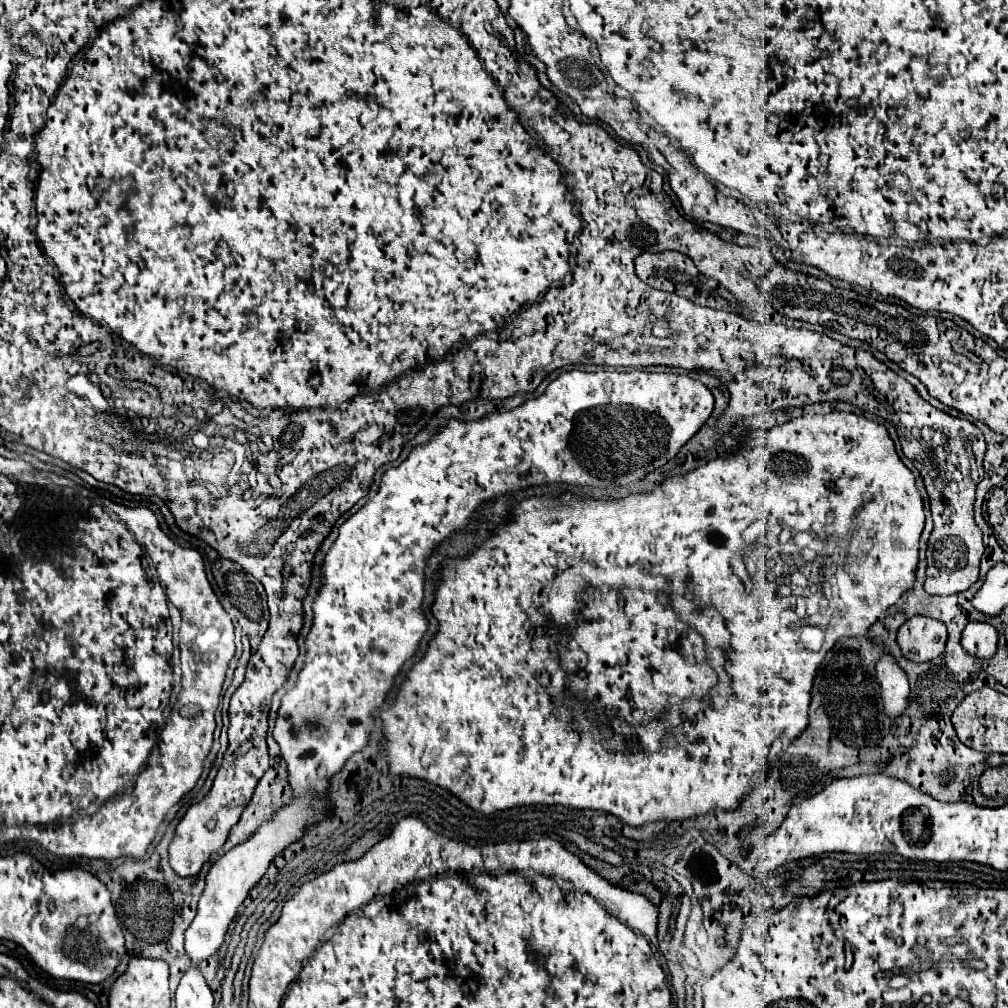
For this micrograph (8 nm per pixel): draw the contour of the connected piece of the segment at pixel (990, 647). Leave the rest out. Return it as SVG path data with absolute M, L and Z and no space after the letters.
M967 623L963 635L961 635L961 645L963 649L979 659L993 657L997 651L997 631L989 623Z

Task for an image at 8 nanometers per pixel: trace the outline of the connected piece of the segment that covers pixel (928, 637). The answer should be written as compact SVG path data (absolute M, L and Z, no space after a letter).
M915 615L901 625L897 643L907 659L923 663L943 653L947 643L947 627L939 619Z

